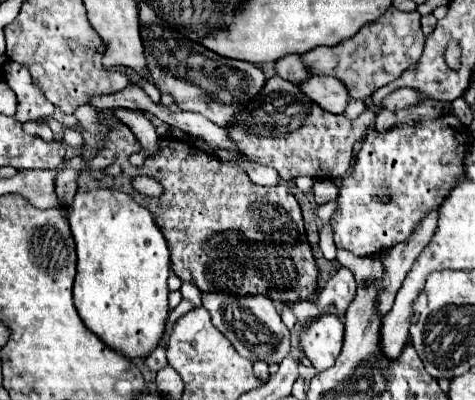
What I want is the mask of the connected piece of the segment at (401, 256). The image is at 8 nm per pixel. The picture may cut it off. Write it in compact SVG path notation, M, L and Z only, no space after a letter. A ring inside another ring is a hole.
M439 207L431 209L421 223L417 225L417 229L411 233L411 237L403 243L397 243L385 251L381 251L381 261L385 265L385 277L383 277L383 291L381 291L381 303L377 303L377 307L381 307L381 311L387 311L393 307L395 295L405 279L405 275L409 273L409 269L413 267L415 259L419 257L419 253L423 251L423 247L431 241L431 237L435 235L437 229L437 219L439 219Z

